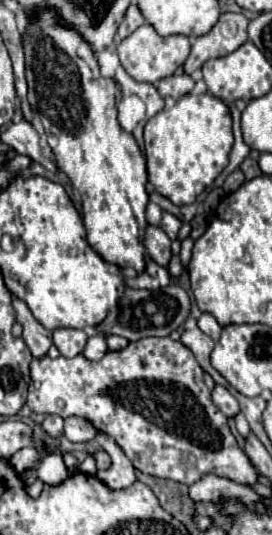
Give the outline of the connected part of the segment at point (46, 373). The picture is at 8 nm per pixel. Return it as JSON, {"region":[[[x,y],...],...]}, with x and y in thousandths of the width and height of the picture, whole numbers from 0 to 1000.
{"region":[[[625,630],[515,634],[449,656],[397,656],[368,675],[324,675],[309,664],[279,664],[265,671],[184,671],[162,664],[147,671],[118,671],[110,705],[96,753],[125,772],[206,772],[235,783],[257,776],[324,783],[360,806],[404,813],[522,884],[662,899],[676,907],[706,907],[765,884],[890,907],[941,903],[941,877],[875,836],[838,798],[838,783],[779,753],[743,686],[713,671],[706,656],[662,637],[632,637]]]}

